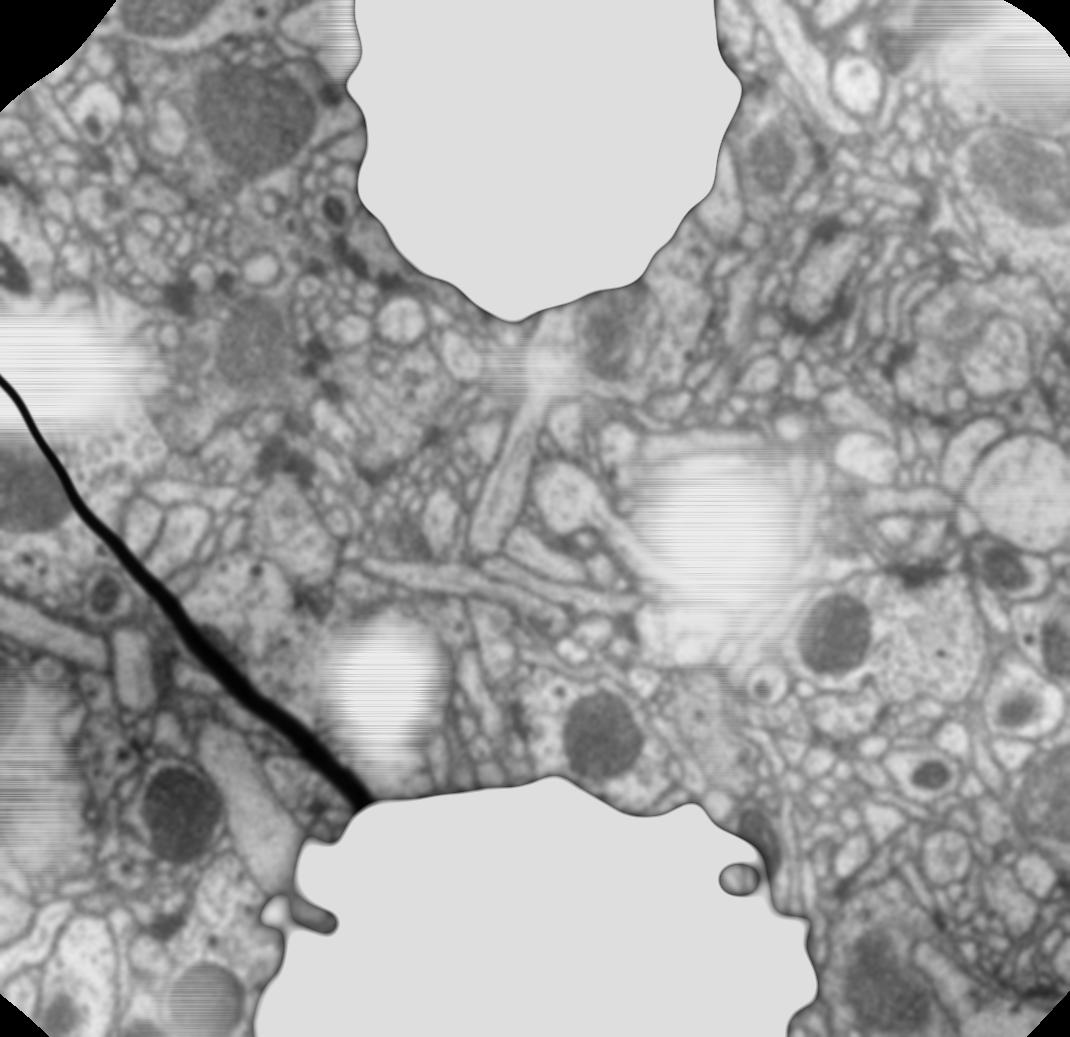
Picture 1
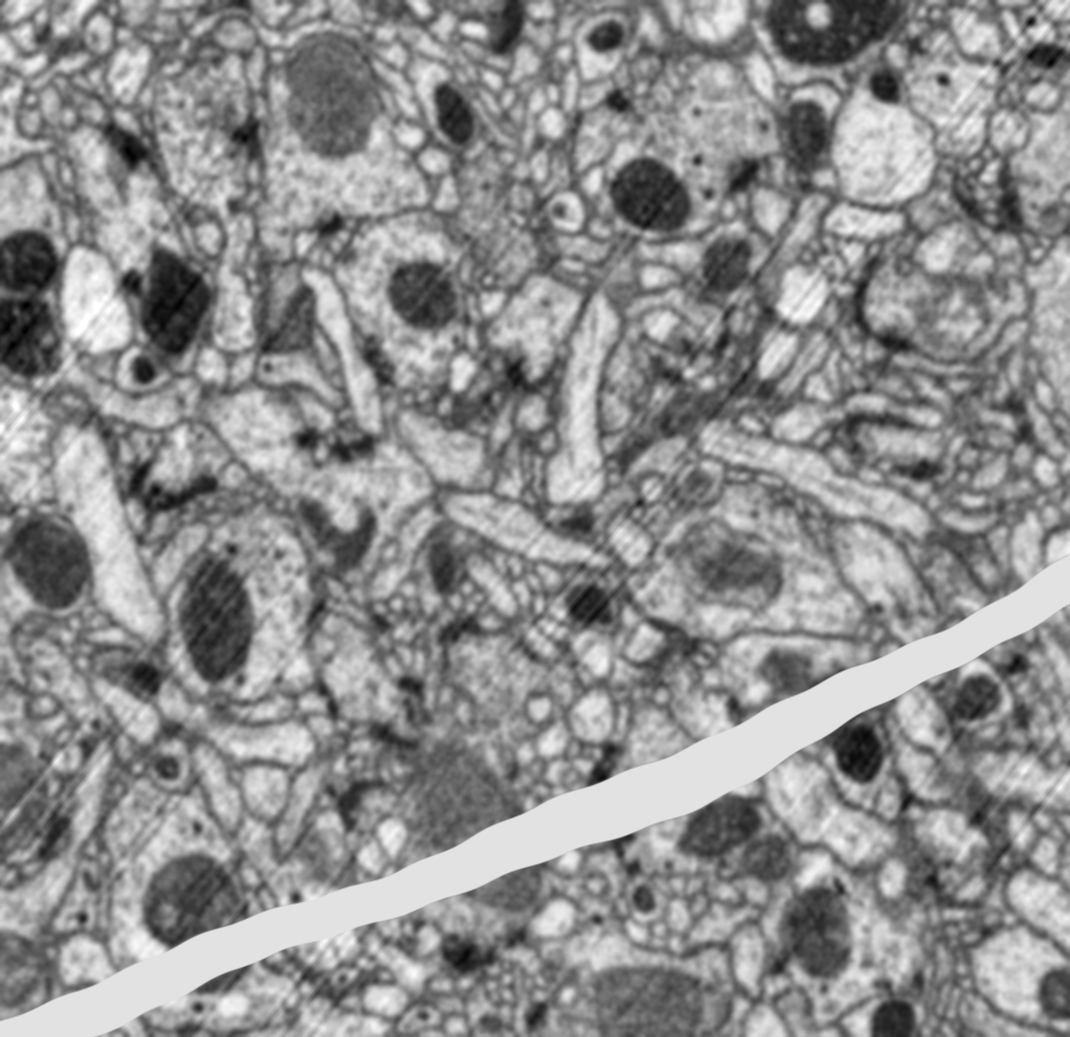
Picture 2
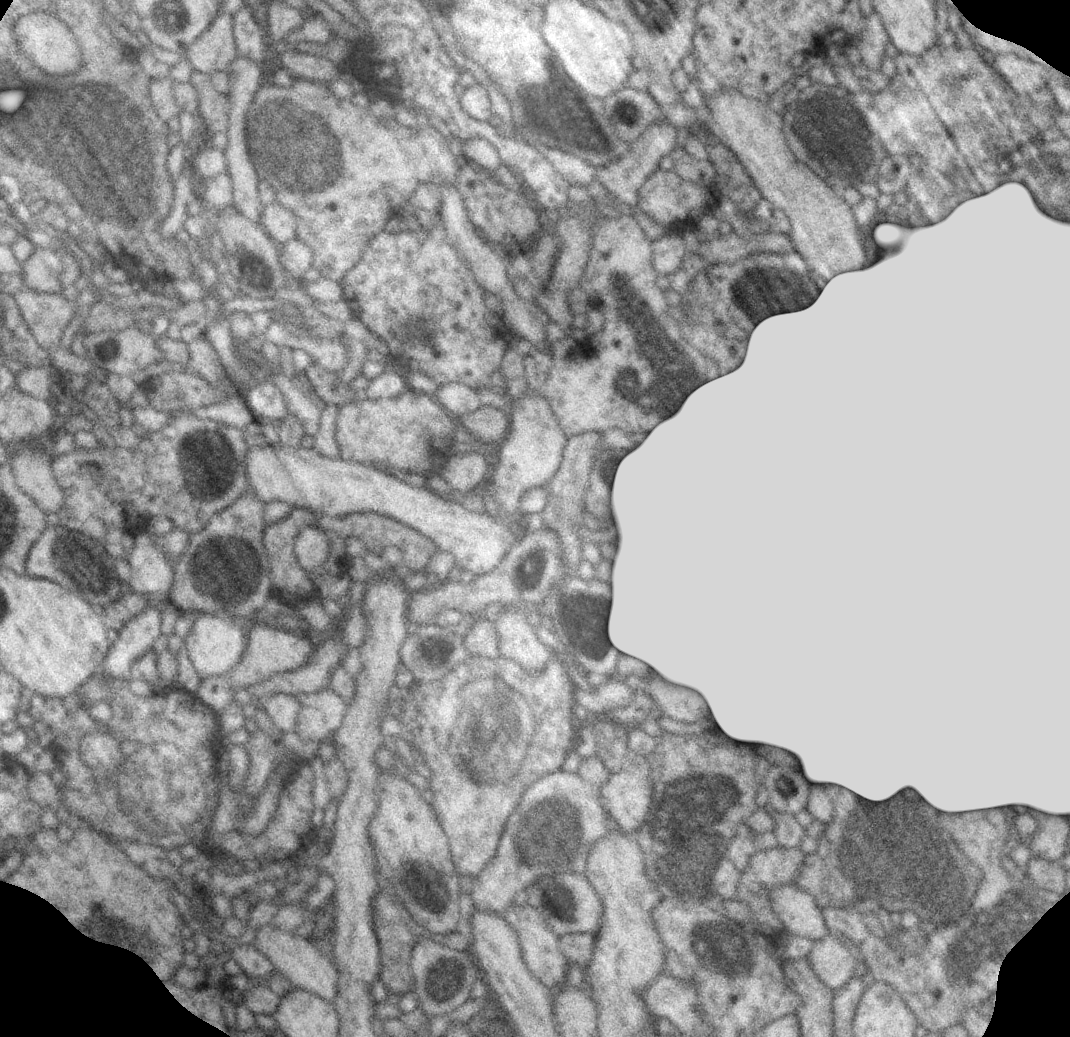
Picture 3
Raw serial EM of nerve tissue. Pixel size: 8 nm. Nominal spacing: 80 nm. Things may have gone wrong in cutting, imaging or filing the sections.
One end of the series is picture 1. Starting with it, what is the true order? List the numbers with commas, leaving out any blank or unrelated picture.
1, 2, 3

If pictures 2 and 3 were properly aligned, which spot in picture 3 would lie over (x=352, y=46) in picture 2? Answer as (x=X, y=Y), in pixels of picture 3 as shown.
(x=239, y=138)

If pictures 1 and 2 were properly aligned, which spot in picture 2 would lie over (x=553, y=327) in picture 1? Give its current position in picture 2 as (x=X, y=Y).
(x=682, y=610)

